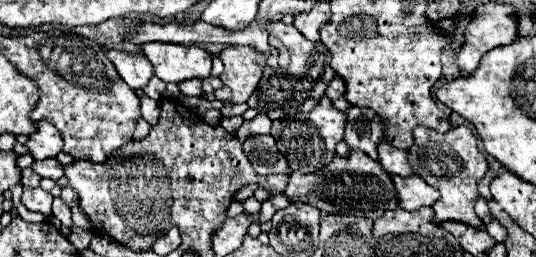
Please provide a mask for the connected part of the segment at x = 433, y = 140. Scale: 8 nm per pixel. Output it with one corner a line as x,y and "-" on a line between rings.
463,124
463,126
451,128
445,134
439,134
435,130
427,130
427,128
415,128
415,144
409,148
409,162
415,170
415,174
421,176
423,180
427,180
427,184
437,188
441,194
441,198
433,204
435,222
455,220
455,222
473,226
477,230
485,228
483,220
475,214
473,208
479,198
477,184
487,174
489,164
487,164
485,156
481,154
481,150
477,146
477,138
469,126

